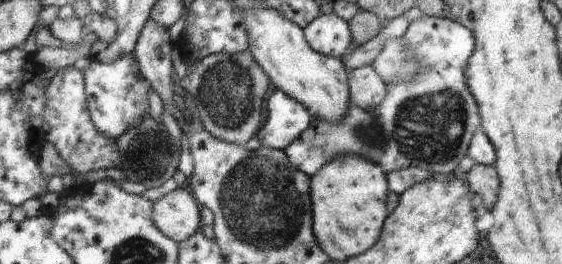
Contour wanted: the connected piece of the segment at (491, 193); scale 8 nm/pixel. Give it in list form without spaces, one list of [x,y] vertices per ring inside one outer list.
[[[473,162],[472,169],[463,178],[466,180],[471,193],[478,195],[482,199],[482,203],[492,210],[500,188],[495,167]]]

